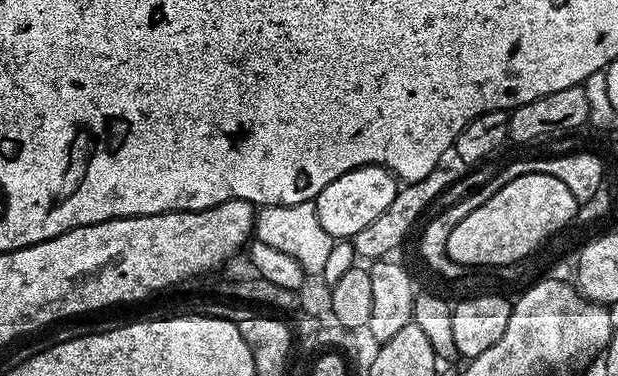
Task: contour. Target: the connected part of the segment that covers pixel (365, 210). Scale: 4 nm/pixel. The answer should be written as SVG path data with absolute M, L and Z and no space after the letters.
M380 164L354 168L341 174L341 178L329 182L329 186L325 186L325 190L315 196L317 219L331 236L354 238L361 234L361 230L365 230L365 226L369 226L369 222L373 222L383 213L389 202L393 202L393 198L399 193L399 189L396 177Z

